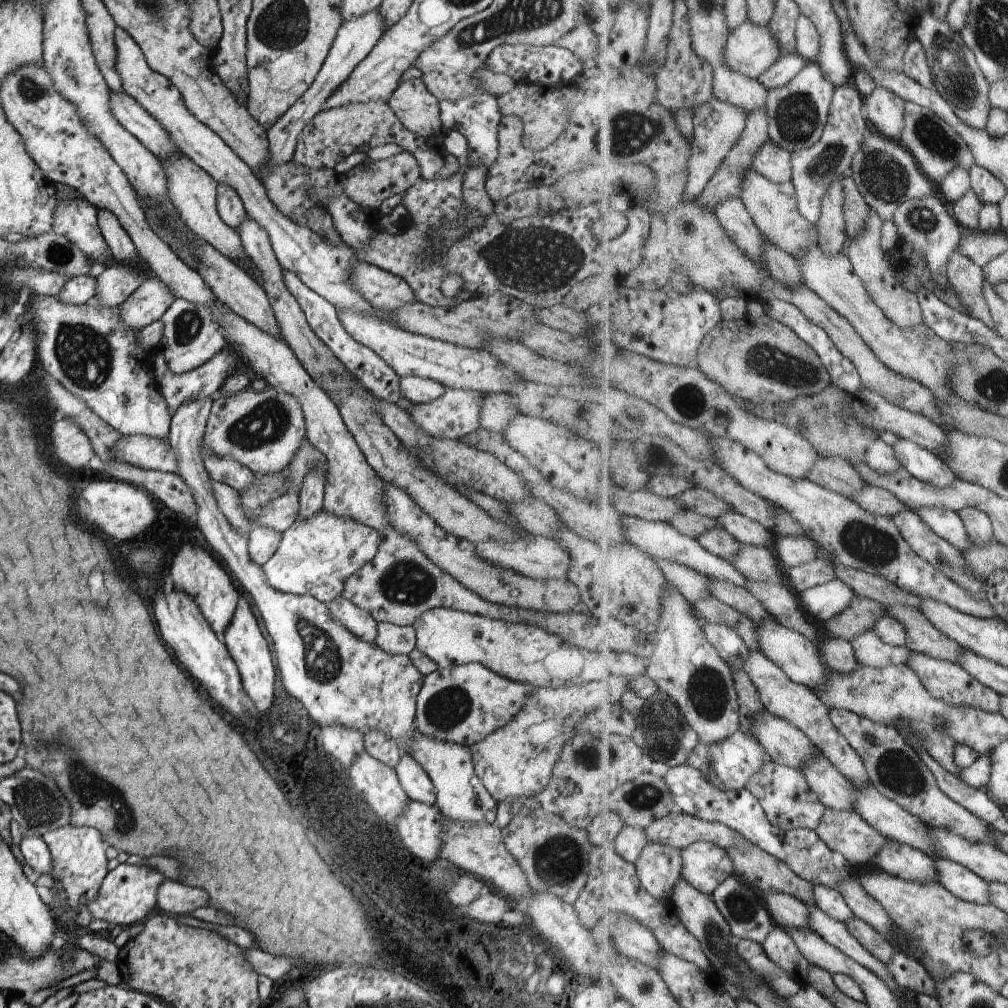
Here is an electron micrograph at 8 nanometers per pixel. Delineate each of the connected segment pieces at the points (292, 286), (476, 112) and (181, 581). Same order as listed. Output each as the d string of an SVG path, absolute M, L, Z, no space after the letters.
M282 270L284 272L284 284L288 288L288 292L296 298L301 309L304 311L306 320L310 328L318 335L318 338L332 350L333 354L346 366L346 369L354 374L360 383L377 399L396 404L398 408L402 408L407 413L412 412L416 405L412 404L408 398L402 396L400 391L401 377L392 370L373 350L356 342L342 326L335 309L330 302L324 300L319 294L310 290L300 278L298 274L294 274L292 270Z
M476 92L472 96L460 98L456 102L450 100L439 100L440 118L446 127L446 131L452 128L458 128L468 140L468 165L469 166L486 166L492 168L498 160L499 142L498 126L502 120L502 113L498 106L497 97L488 93Z
M192 541L185 542L179 547L171 562L169 582L178 590L182 590L194 598L194 602L202 610L202 614L204 614L204 618L210 624L214 634L224 642L224 630L232 620L232 614L234 614L240 595L235 590L232 580L228 573L225 572L224 567L222 568L202 546Z

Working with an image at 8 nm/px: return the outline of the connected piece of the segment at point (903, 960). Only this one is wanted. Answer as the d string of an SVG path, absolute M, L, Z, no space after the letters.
M904 952L899 953L894 964L890 965L891 972L894 972L896 980L916 992L926 992L926 994L940 994L938 986L935 986L934 976L928 972L925 964L918 962L916 958L910 958Z

